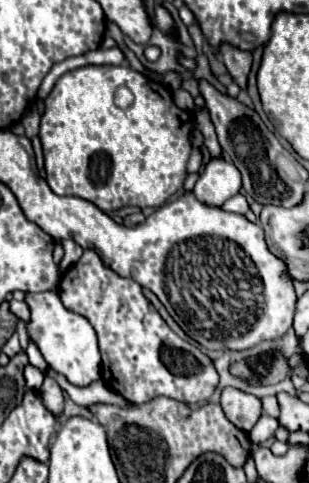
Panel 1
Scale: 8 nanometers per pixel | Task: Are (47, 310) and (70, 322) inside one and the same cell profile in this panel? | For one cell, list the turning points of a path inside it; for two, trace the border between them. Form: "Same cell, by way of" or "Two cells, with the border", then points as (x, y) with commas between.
Same cell, by way of (53, 327)

